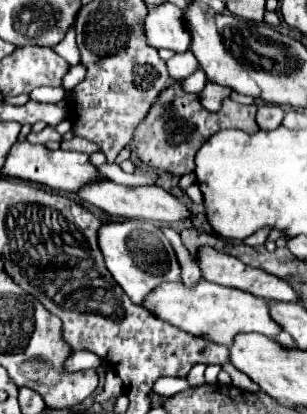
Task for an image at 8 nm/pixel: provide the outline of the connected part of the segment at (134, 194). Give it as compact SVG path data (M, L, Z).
M102 181L102 183L92 183L86 185L78 191L78 197L90 205L100 207L102 211L110 213L110 215L118 215L118 217L126 217L126 219L152 219L152 221L160 221L160 223L178 223L178 221L188 221L192 217L192 213L188 211L186 203L176 199L174 195L170 195L168 191L164 191L158 185L152 187L126 187L126 185L118 185L114 181Z

